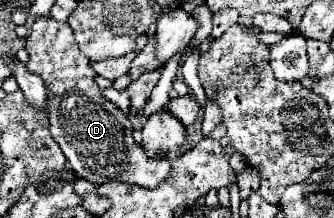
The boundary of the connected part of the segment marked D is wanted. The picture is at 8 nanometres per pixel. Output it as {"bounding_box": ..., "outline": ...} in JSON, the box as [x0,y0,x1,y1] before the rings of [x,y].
{"bounding_box":[25,16,171,190],"outline":[[[49,16],[39,18],[25,44],[29,50],[27,70],[41,76],[49,88],[51,136],[61,146],[75,174],[93,184],[117,180],[155,190],[169,176],[171,164],[165,154],[149,158],[133,140],[129,118],[101,96],[101,88],[93,82],[97,72],[89,66],[89,58],[81,54],[71,26]]]}

